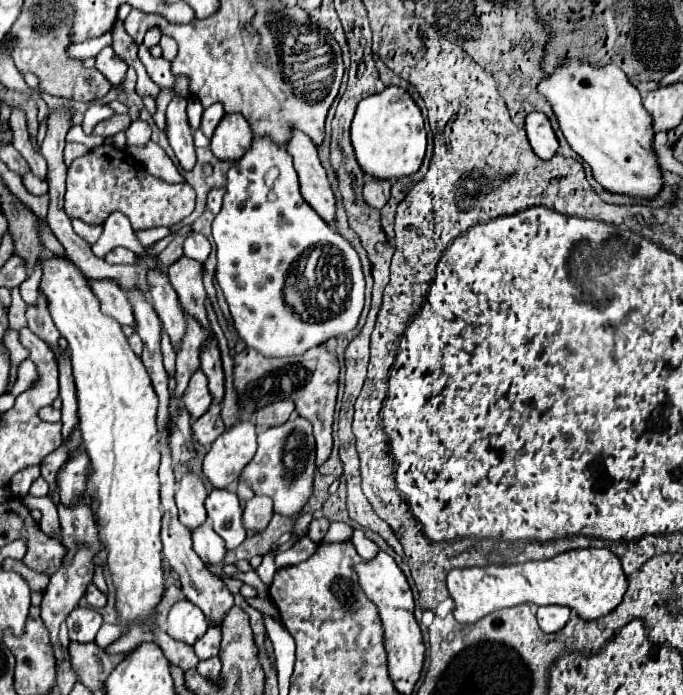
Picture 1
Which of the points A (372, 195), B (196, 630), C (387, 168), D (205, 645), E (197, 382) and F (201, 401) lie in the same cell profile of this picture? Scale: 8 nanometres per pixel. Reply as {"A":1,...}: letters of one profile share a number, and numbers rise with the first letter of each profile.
{"A":1,"B":2,"C":3,"D":4,"E":5,"F":5}

